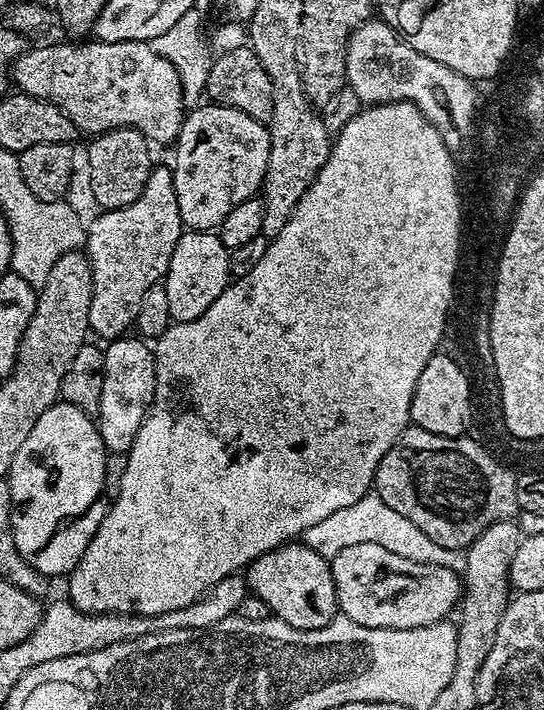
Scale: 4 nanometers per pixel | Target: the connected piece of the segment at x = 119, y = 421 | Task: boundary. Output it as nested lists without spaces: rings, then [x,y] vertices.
[[[116,338],[104,348],[104,377],[98,427],[105,449],[109,453],[128,453],[142,426],[144,416],[152,405],[156,389],[156,358],[143,339]]]

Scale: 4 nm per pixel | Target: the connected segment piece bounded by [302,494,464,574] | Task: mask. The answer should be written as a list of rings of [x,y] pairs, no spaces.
[[[375,494],[358,498],[358,502],[343,510],[334,510],[334,514],[322,518],[322,522],[317,522],[304,531],[302,537],[302,543],[307,548],[325,558],[336,556],[338,550],[346,550],[346,546],[358,546],[358,542],[378,542],[378,546],[392,551],[393,554],[410,558],[410,562],[442,566],[457,574],[464,570],[464,552],[461,549],[438,546],[438,542],[434,542],[434,538],[426,538],[426,534],[422,534],[422,530],[418,530],[418,526],[414,526],[410,518],[402,518],[398,510],[386,506],[386,502],[382,502],[382,498]]]

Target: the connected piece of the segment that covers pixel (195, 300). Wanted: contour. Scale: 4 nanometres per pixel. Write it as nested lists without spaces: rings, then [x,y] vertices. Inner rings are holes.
[[[181,231],[170,258],[170,266],[162,281],[166,290],[166,303],[170,305],[173,321],[190,322],[198,318],[226,290],[230,283],[228,271],[229,249],[224,247],[219,235],[211,232]]]

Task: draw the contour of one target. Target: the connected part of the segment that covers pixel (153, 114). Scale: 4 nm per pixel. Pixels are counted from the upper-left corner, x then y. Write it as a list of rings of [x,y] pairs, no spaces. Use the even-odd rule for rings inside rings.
[[[101,40],[88,42],[68,42],[72,44],[48,44],[45,48],[32,48],[20,53],[12,61],[10,80],[17,84],[19,91],[36,100],[47,100],[58,106],[74,122],[81,132],[99,134],[115,128],[133,128],[142,133],[153,145],[175,145],[180,137],[180,127],[184,124],[186,103],[184,100],[182,82],[178,70],[155,53],[148,42],[112,42],[103,44]]]

